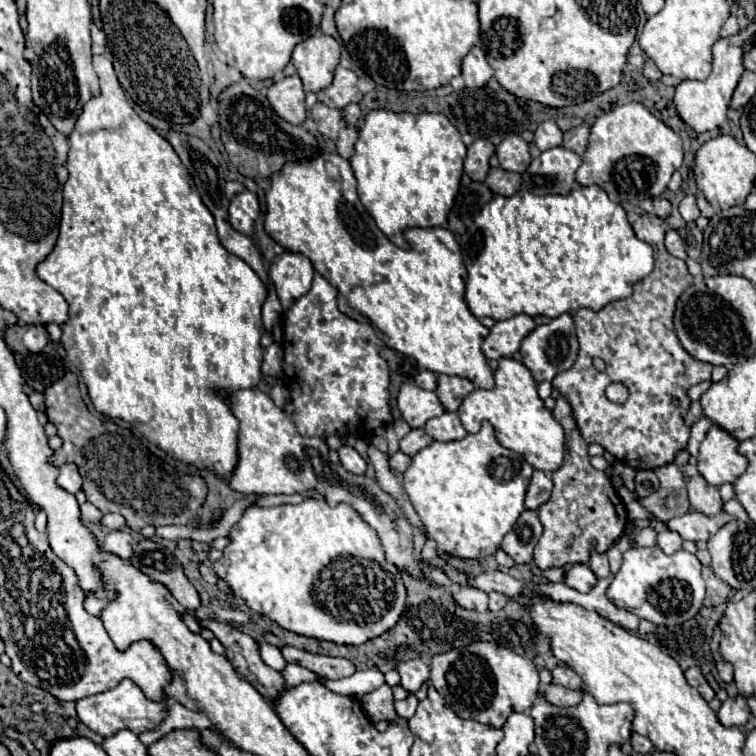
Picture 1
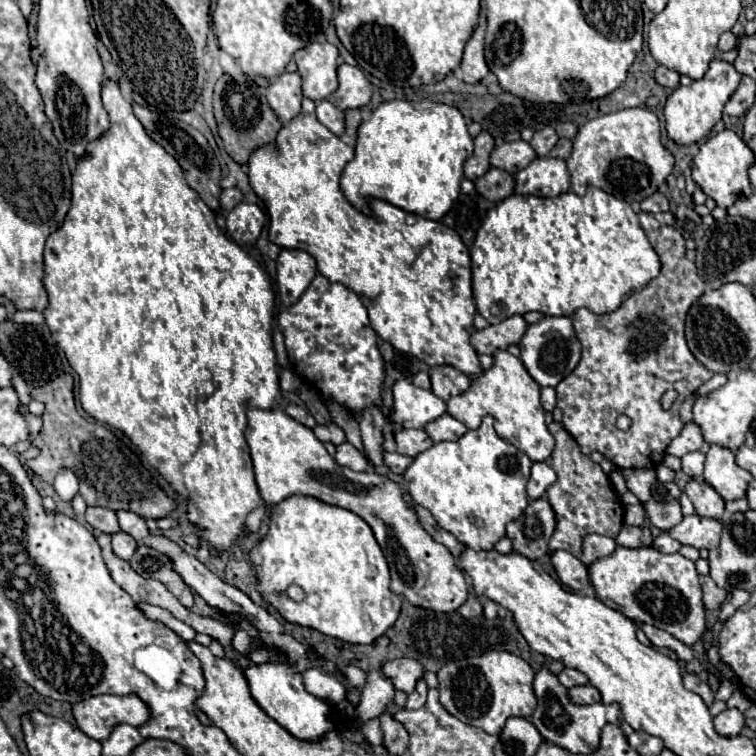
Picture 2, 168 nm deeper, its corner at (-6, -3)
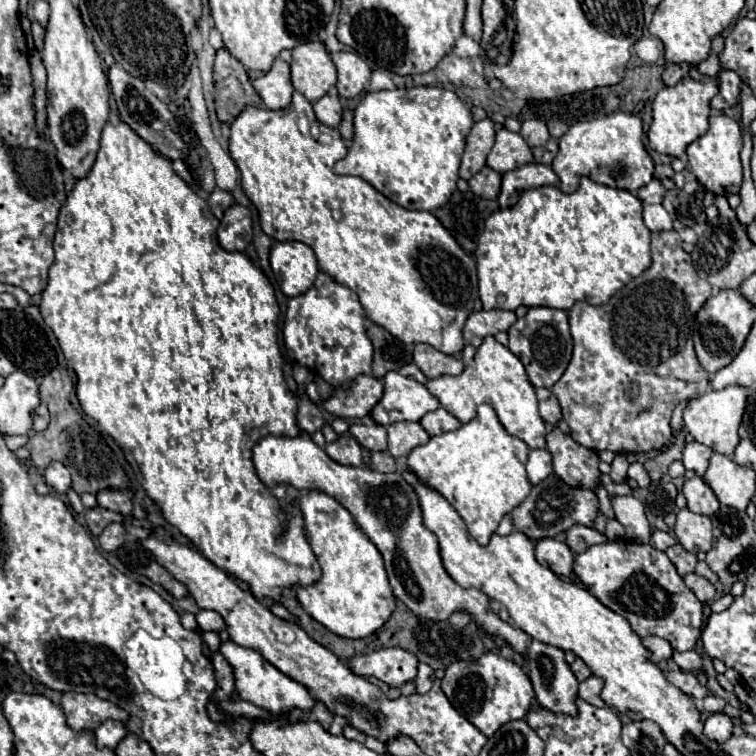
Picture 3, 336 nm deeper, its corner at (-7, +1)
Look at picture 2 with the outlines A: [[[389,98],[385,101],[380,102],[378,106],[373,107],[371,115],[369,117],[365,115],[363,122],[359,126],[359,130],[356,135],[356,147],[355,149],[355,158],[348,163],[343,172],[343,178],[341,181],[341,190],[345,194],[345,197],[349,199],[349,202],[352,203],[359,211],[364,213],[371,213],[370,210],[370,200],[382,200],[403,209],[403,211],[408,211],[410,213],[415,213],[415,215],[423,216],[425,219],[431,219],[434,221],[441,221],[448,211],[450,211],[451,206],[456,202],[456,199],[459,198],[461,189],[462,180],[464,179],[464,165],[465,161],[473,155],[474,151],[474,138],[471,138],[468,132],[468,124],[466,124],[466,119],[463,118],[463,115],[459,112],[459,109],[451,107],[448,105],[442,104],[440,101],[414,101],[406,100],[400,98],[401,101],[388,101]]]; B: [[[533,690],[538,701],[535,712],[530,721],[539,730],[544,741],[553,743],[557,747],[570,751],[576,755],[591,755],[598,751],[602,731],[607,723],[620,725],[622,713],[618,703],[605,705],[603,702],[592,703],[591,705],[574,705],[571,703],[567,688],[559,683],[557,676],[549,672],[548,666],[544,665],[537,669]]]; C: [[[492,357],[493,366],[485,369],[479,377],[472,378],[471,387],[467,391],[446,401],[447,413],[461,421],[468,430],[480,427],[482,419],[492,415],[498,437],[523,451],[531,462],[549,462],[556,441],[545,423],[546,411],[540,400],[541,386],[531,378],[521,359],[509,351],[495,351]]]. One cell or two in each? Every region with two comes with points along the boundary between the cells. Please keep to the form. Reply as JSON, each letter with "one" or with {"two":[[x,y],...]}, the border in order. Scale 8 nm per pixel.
{"A":"one","B":"one","C":"one"}

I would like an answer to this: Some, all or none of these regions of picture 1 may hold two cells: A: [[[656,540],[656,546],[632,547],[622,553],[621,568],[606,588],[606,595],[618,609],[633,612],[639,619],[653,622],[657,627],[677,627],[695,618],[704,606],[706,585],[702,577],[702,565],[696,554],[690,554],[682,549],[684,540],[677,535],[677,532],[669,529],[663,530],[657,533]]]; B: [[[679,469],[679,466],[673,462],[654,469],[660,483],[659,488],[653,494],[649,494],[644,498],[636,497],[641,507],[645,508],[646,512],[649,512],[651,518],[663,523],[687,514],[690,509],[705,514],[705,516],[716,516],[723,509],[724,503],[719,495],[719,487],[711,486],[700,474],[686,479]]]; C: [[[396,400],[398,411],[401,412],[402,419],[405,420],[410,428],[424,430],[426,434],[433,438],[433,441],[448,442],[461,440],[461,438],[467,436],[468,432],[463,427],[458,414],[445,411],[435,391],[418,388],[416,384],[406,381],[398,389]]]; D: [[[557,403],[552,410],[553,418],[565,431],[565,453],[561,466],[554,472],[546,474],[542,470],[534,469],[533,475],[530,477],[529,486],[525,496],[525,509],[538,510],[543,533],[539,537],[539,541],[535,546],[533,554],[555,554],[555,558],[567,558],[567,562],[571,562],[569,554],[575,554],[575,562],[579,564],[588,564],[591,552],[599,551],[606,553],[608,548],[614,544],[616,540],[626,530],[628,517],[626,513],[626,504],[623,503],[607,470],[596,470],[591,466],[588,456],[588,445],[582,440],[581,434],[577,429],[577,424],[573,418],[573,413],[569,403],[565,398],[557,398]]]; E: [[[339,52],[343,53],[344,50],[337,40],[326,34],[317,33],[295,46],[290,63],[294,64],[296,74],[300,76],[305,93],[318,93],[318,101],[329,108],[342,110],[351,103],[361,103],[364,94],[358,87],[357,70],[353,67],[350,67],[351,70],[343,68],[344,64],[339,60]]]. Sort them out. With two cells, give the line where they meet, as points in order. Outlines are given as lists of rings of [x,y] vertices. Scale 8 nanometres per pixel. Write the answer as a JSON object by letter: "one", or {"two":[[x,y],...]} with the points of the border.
{"A":{"two":[[656,544],[663,552],[668,554],[681,549]]},"B":{"two":[[687,479],[685,486],[691,508]]},"C":{"two":[[445,411],[440,415],[431,417],[422,426],[422,429]]},"D":{"two":[[550,474],[553,485],[550,495],[538,509]]},"E":{"two":[[342,63],[334,70],[332,81],[319,93]]}}

